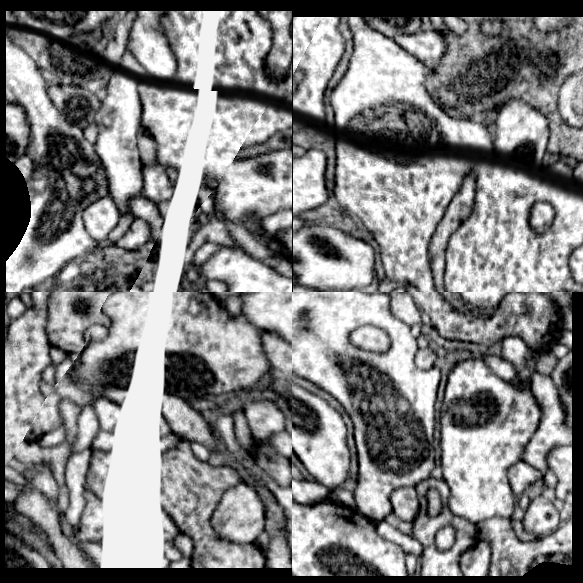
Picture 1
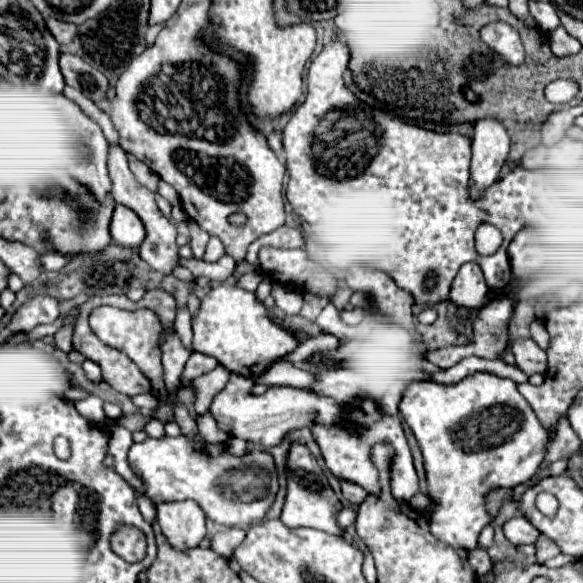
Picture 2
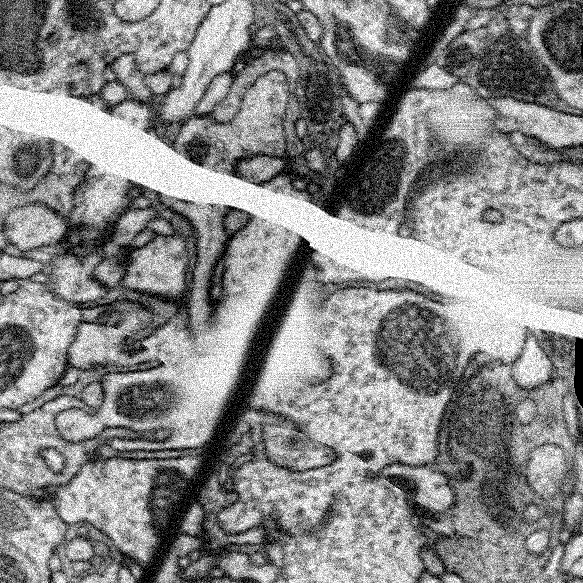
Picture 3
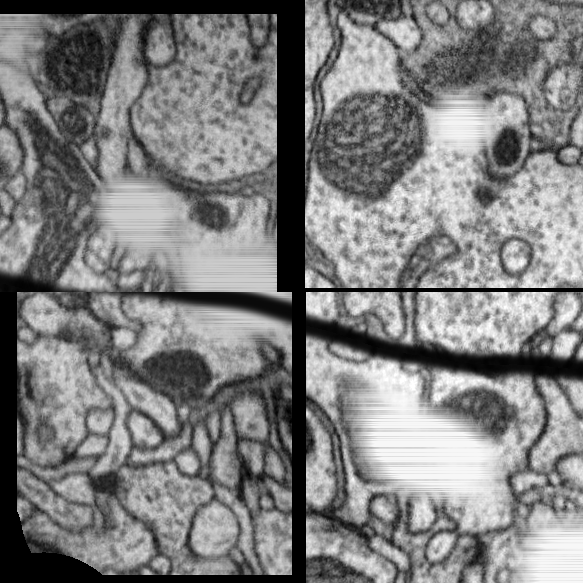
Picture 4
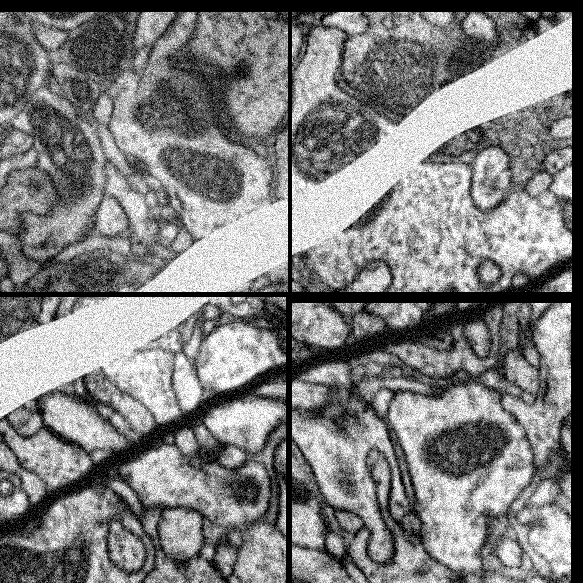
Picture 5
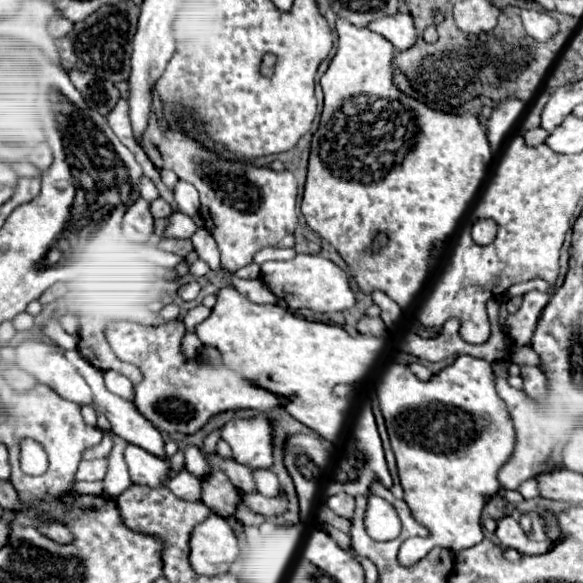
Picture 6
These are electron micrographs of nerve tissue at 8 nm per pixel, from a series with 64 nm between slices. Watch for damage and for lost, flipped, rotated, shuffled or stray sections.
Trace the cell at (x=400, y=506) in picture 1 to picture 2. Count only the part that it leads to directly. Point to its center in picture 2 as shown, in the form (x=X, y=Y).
(x=352, y=492)

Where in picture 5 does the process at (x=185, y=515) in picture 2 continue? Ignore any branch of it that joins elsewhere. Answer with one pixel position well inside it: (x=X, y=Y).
(x=181, y=531)

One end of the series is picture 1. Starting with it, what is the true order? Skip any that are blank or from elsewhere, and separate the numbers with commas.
1, 4, 6, 3, 5, 2

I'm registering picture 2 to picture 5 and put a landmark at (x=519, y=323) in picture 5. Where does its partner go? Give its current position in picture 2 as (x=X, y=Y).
(x=536, y=321)

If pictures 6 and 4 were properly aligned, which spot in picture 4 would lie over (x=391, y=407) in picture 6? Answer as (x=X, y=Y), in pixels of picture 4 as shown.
(x=438, y=397)

